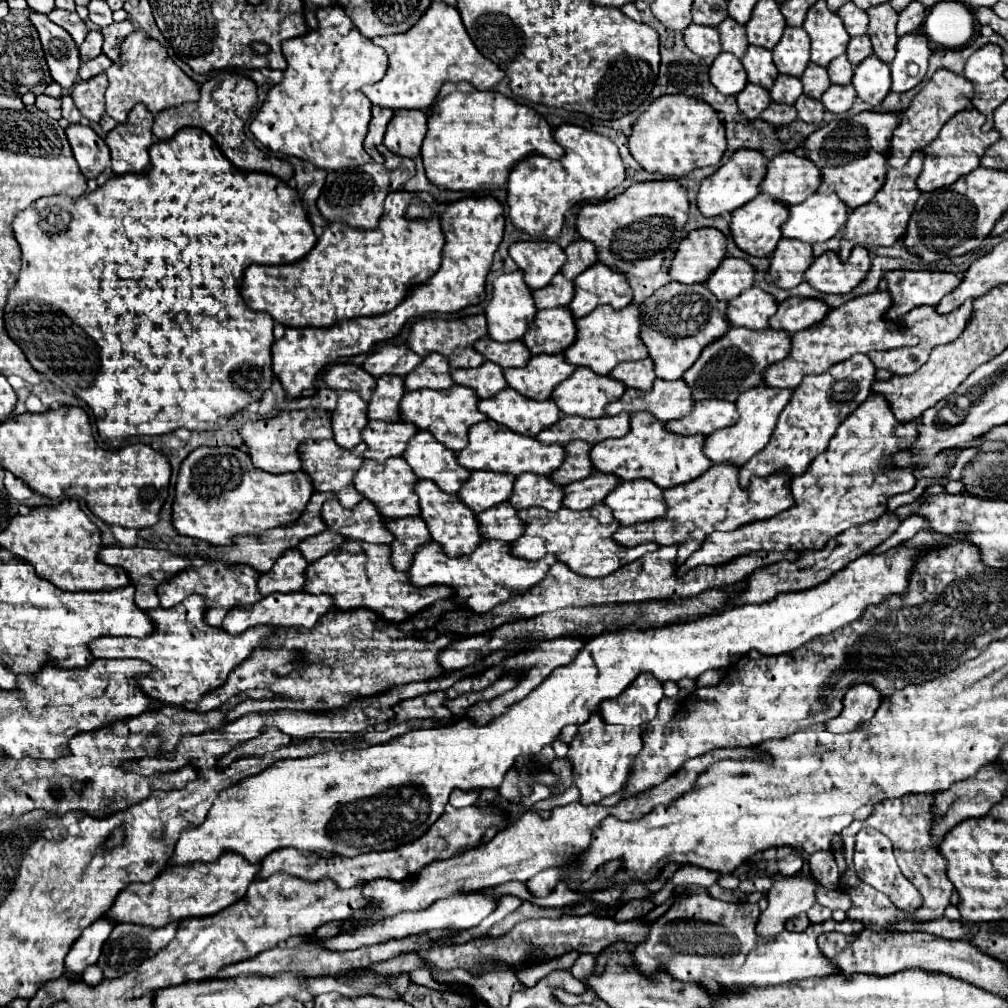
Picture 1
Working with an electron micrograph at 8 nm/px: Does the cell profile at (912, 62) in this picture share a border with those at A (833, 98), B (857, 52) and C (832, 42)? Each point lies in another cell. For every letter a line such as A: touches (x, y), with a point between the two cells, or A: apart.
A: apart
B: apart
C: apart

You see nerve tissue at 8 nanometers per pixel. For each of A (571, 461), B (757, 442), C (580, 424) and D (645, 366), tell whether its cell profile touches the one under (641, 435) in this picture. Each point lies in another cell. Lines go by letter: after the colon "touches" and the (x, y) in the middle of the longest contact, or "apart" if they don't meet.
A: touches (590, 458)
B: touches (704, 452)
C: touches (616, 437)
D: apart

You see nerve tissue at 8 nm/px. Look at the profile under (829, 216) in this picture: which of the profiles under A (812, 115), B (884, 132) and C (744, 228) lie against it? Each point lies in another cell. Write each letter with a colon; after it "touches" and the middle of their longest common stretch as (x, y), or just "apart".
A: apart
B: touches (837, 196)
C: touches (784, 222)

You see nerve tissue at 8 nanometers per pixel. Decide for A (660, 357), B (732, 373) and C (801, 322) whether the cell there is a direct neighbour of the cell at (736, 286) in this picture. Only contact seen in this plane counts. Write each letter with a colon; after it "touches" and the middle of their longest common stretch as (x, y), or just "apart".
A: touches (714, 294)
B: apart
C: apart

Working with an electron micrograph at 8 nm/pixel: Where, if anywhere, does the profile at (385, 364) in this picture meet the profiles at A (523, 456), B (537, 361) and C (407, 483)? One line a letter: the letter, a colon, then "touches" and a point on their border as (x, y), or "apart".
A: apart
B: apart
C: apart

